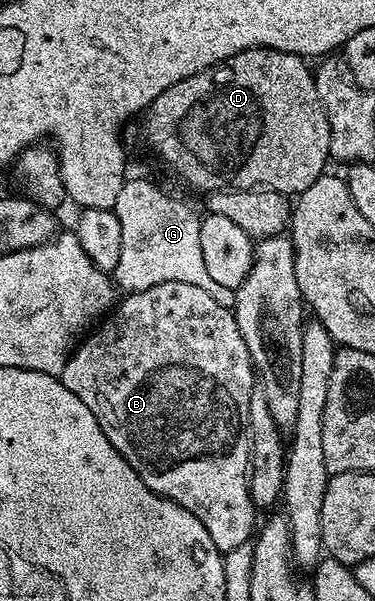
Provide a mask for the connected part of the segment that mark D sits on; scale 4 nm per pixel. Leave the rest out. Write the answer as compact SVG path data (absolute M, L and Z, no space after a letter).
M246 49L224 61L209 66L197 75L189 75L189 79L181 79L181 83L173 83L153 103L148 105L142 114L143 133L147 136L147 145L188 185L191 189L200 189L203 195L221 193L232 189L272 189L278 193L298 195L305 191L317 178L324 176L323 169L329 162L329 119L325 107L321 103L321 95L317 95L315 75L312 66L295 53L286 53L276 49Z

